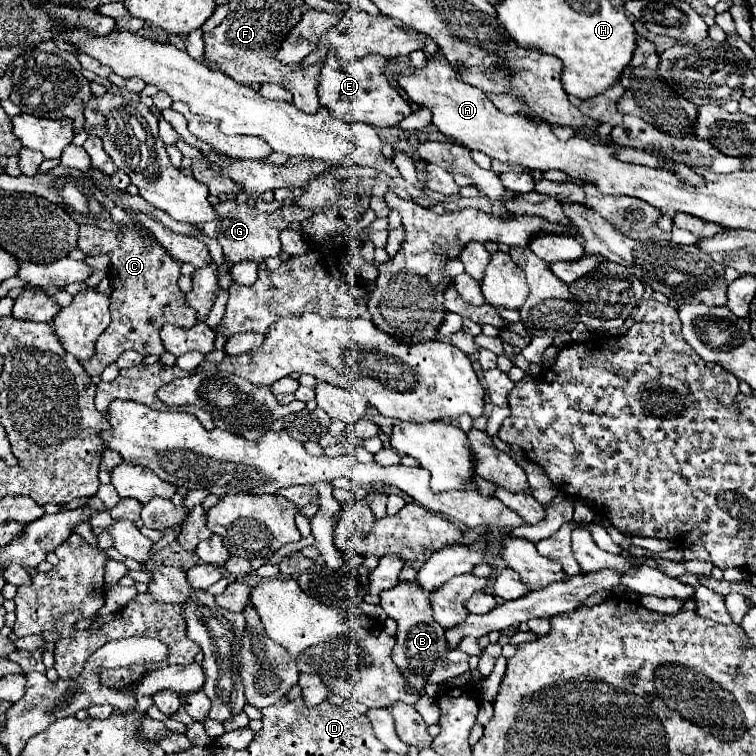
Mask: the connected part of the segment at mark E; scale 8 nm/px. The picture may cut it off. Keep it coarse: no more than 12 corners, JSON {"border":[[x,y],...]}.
{"border":[[328,52],[320,104],[380,128],[412,110],[382,56],[346,64]]}

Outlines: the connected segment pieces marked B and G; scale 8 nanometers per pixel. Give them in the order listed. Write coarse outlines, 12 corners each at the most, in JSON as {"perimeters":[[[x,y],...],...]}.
{"perimeters":[[[416,582],[380,594],[398,624],[392,660],[424,692],[448,650]],[[238,200],[214,206],[202,226],[230,264],[280,256],[280,232],[314,212],[258,212]]]}

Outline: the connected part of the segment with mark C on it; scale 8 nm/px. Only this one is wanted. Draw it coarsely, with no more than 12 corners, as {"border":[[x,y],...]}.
{"border":[[82,224],[78,248],[110,256],[112,322],[82,362],[100,376],[126,350],[162,356],[166,322],[198,322],[182,264],[136,230]]}

